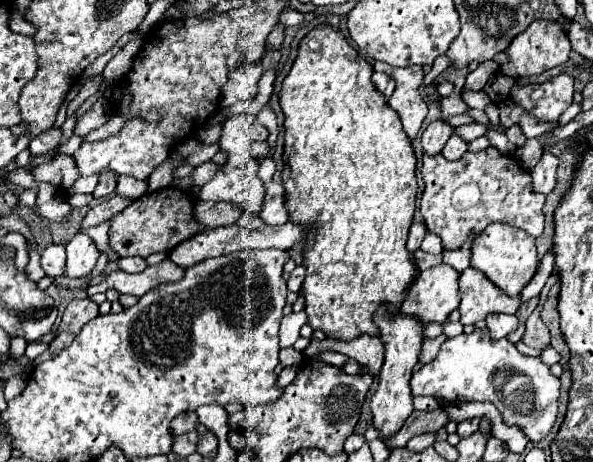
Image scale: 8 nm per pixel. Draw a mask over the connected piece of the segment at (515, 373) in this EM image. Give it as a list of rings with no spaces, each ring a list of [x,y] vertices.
[[[486,328],[474,330],[472,334],[460,334],[460,336],[448,338],[440,346],[438,356],[432,362],[420,366],[420,370],[412,374],[410,388],[414,396],[432,396],[446,402],[466,402],[466,398],[490,398],[498,406],[504,424],[518,426],[534,444],[540,442],[550,432],[558,414],[560,380],[550,372],[550,366],[544,364],[540,356],[532,358],[532,356],[520,354],[508,338],[492,340]]]

